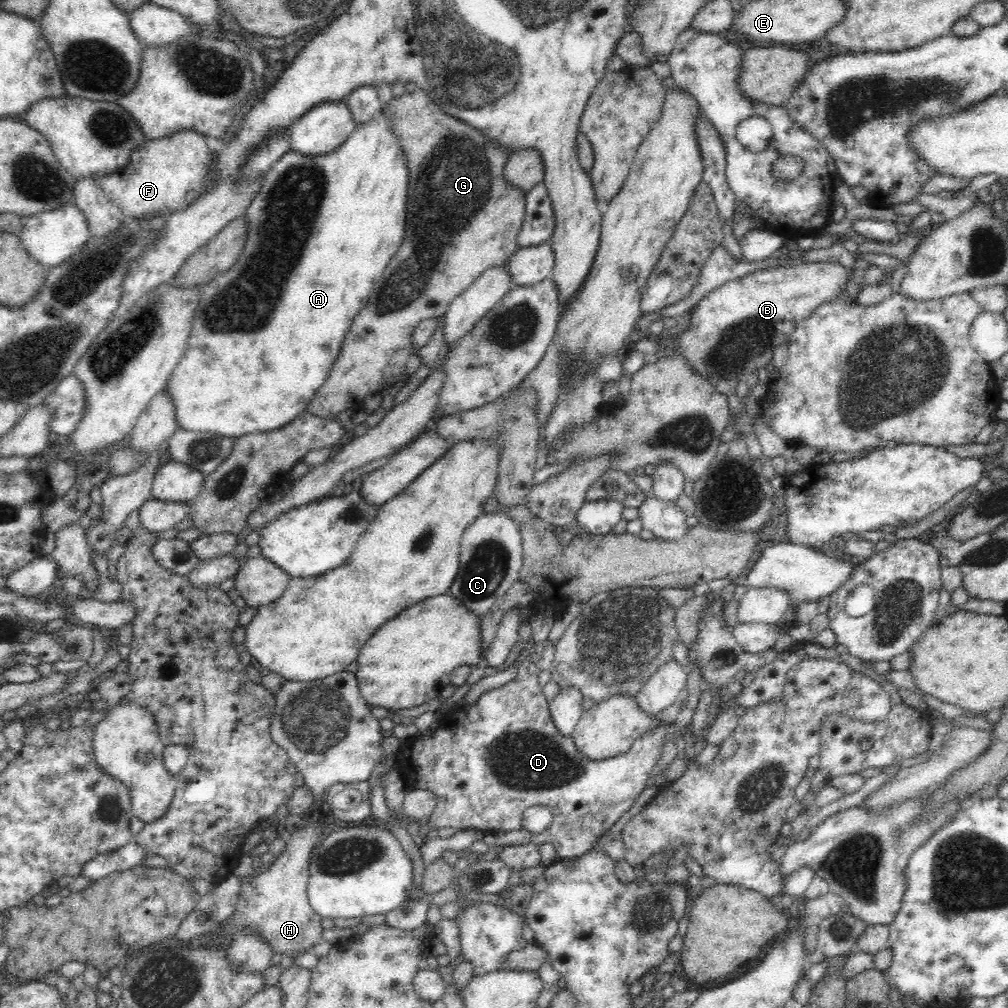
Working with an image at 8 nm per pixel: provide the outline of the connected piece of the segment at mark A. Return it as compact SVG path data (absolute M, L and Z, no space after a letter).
M384 104L380 106L380 112L376 116L372 116L370 120L362 124L356 124L352 134L336 150L328 154L306 156L290 148L274 163L274 166L263 176L258 194L252 198L252 202L248 204L244 212L247 229L242 252L238 254L232 268L200 287L198 306L194 308L192 322L190 322L186 352L166 378L163 390L172 399L178 427L188 432L206 432L224 438L238 439L246 434L266 433L287 426L305 410L308 400L322 386L334 360L338 358L344 336L364 300L370 294L374 282L383 273L389 260L396 254L404 240L408 183L406 155L403 153L398 137L393 133L391 118Z

